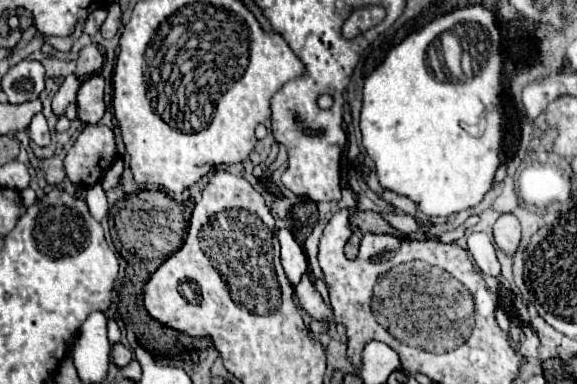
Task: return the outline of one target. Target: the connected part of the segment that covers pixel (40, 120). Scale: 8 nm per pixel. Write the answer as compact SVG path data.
M42 113L36 114L28 127L28 136L34 140L38 146L48 146L50 144L50 134L48 134L48 124Z

